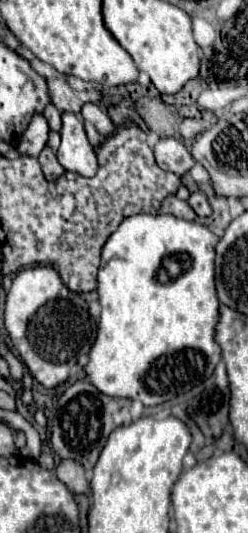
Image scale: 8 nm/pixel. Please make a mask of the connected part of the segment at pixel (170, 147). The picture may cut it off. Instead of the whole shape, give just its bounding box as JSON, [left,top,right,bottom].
[153,138,195,176]

